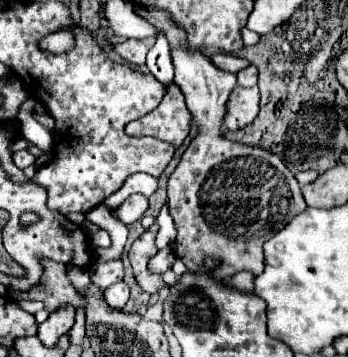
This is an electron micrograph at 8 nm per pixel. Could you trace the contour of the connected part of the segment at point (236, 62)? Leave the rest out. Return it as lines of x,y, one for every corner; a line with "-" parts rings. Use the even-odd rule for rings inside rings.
213,54
211,62
217,64
221,70
231,72
231,74
237,74
239,70
243,70
243,68
247,68
251,64
249,60
243,60
243,58
233,56
233,54

